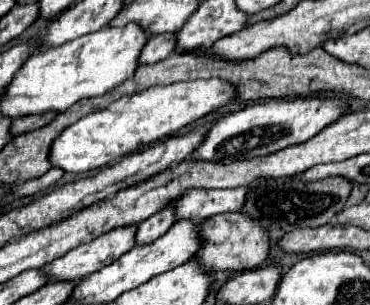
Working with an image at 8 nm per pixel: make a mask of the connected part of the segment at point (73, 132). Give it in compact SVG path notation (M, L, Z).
M220 79L158 85L140 91L138 95L124 95L118 101L110 103L110 107L94 111L78 123L66 127L50 145L50 165L60 167L66 173L90 173L162 137L176 133L178 129L194 123L200 117L210 115L232 99L234 87Z

